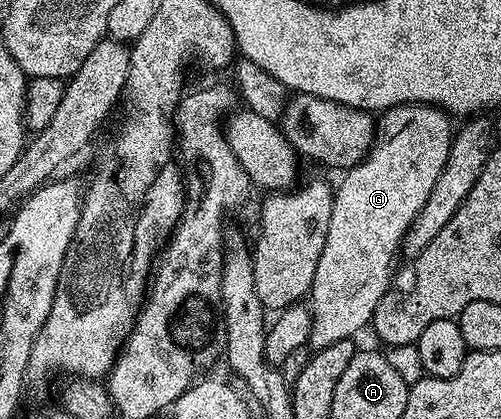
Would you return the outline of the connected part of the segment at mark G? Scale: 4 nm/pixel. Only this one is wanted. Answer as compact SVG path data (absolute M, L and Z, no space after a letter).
M400 103L387 108L386 111L380 112L379 118L376 120L373 144L369 152L363 157L363 161L359 161L353 167L348 168L342 174L345 176L342 177L341 184L336 184L333 192L331 225L327 225L327 241L323 241L323 253L319 253L319 265L315 265L315 277L308 294L308 298L313 299L313 303L311 302L313 324L311 325L308 341L308 346L313 351L321 351L327 345L335 345L335 341L353 339L364 327L366 330L372 324L375 305L379 305L379 301L385 296L385 292L390 290L389 278L393 275L393 262L399 259L401 242L405 240L409 226L415 221L419 209L423 209L423 205L427 205L427 197L431 197L431 189L435 189L435 181L439 181L439 173L443 173L443 169L447 165L447 157L455 134L454 124L451 125L449 122L451 122L450 116L442 111L440 107L433 107L430 103Z

